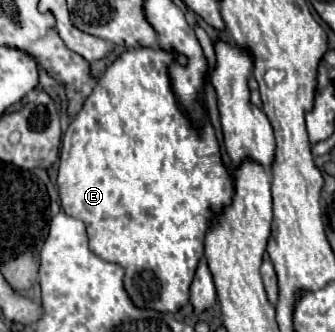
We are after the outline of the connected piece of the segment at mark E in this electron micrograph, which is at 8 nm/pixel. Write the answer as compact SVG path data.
M148 47L128 49L120 57L116 57L110 63L110 67L98 77L92 93L86 97L82 109L76 113L74 121L66 129L64 141L62 141L62 151L60 151L60 167L58 167L58 191L60 191L62 209L64 209L66 215L84 221L84 225L88 229L88 235L90 235L90 249L98 257L102 257L104 261L118 263L126 269L124 289L136 305L156 309L156 311L164 311L164 313L168 313L168 311L176 313L182 305L188 303L188 289L190 289L194 271L196 271L200 259L204 257L204 237L216 225L218 217L230 205L232 195L234 195L232 181L228 177L228 171L222 165L222 159L220 159L220 145L218 145L218 139L216 139L216 131L210 123L210 115L206 111L206 105L202 103L202 109L204 109L202 125L194 123L188 117L188 113L182 109L182 105L180 105L180 101L178 101L178 97L172 89L172 81L170 81L170 65L172 63L186 65L188 59L186 59L186 55L176 53L174 49L166 51L166 49L158 49L158 47L154 47L154 49L148 49Z

